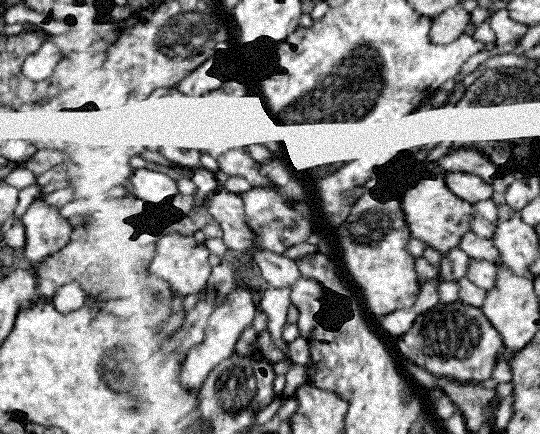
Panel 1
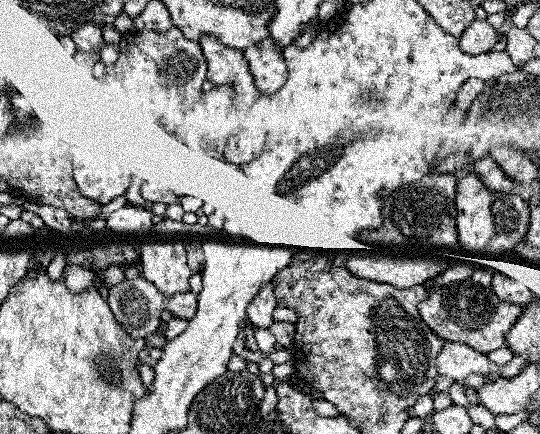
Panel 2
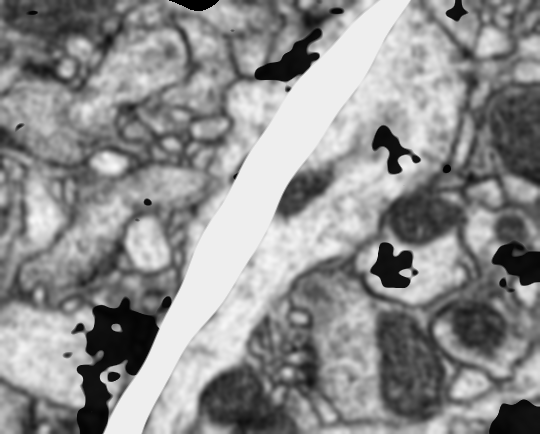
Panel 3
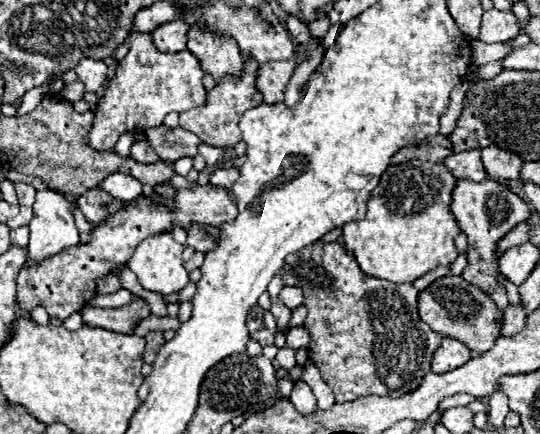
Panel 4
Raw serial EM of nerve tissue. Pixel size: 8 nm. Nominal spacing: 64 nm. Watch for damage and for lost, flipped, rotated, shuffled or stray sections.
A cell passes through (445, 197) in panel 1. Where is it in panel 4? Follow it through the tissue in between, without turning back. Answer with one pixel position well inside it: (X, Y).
(485, 211)

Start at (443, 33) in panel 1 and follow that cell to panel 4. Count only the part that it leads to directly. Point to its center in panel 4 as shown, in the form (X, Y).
(497, 28)

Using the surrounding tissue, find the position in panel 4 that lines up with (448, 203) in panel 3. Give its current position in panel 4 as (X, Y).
(431, 176)

